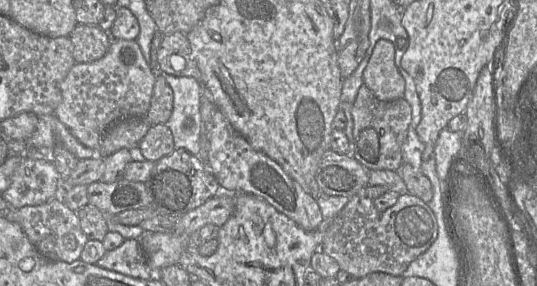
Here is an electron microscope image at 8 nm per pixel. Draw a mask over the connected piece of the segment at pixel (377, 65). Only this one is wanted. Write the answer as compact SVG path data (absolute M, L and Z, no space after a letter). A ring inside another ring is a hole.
M384 39L377 41L363 72L363 83L382 101L404 98L405 80L395 65L395 47Z

